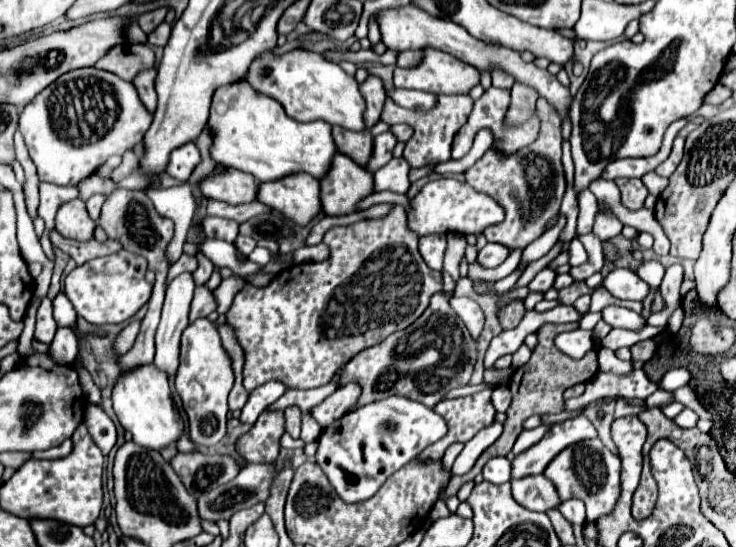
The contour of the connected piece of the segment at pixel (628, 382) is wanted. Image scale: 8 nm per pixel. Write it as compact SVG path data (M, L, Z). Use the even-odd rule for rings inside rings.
M633 370L629 374L613 374L613 372L597 372L587 384L585 392L577 398L567 398L563 402L565 412L579 412L589 402L597 402L601 398L639 398L647 400L657 386L649 382L643 370Z

